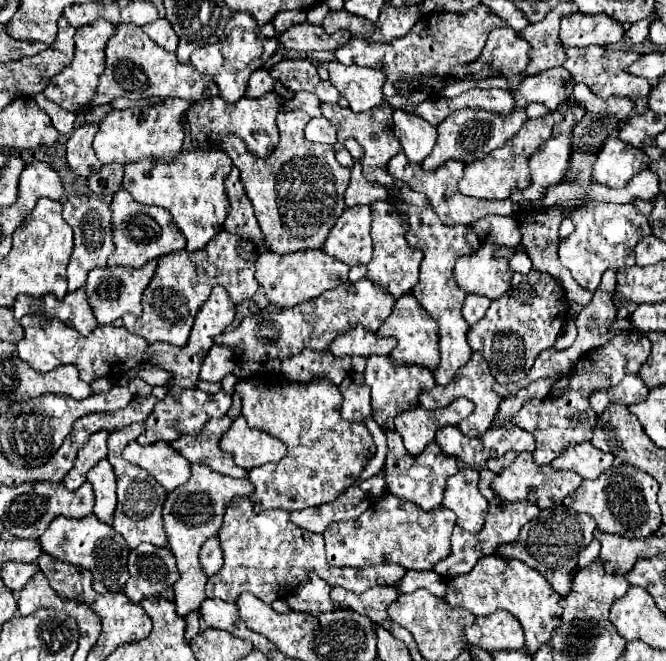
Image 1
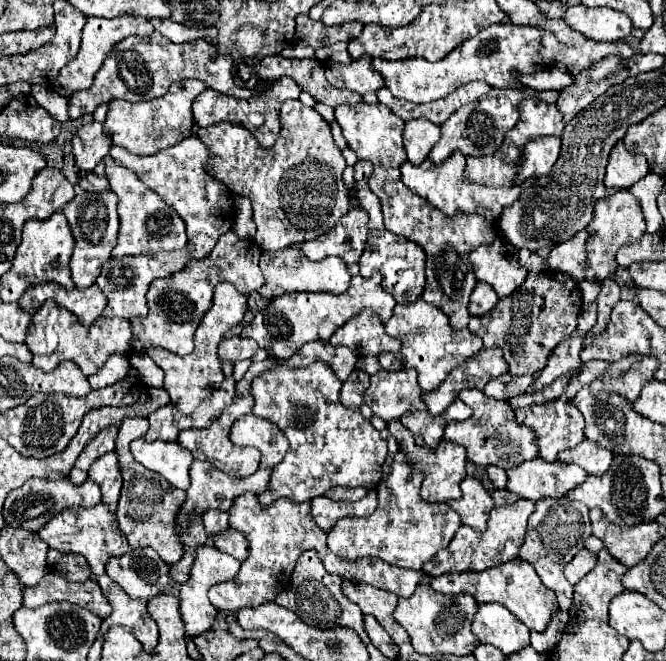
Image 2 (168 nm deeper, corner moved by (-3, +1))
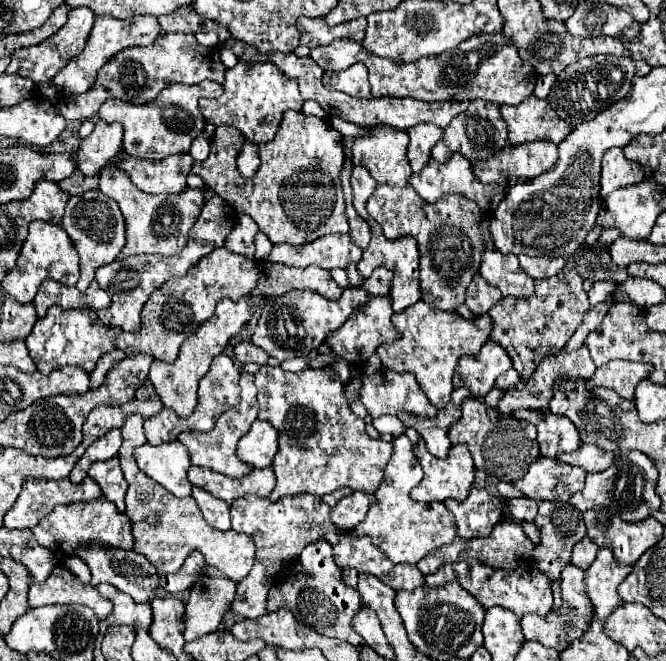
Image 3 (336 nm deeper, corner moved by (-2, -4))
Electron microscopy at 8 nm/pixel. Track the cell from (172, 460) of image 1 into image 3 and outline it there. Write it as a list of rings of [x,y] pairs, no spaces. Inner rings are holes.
[[[180,441],[164,443],[164,445],[140,445],[136,449],[136,463],[138,467],[158,481],[162,487],[166,487],[176,497],[188,497],[192,491],[192,485],[186,477],[186,471],[190,467],[190,457],[186,447]]]

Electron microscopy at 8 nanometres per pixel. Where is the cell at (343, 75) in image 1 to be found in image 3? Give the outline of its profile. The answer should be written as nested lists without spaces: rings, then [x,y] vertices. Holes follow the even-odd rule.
[[[354,63],[344,71],[326,71],[322,83],[326,89],[342,91],[352,97],[372,97],[364,63]]]

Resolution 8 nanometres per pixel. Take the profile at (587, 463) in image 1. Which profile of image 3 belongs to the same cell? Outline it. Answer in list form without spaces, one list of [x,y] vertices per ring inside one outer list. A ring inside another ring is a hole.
[[[584,443],[574,453],[556,455],[558,461],[568,463],[568,465],[576,465],[576,467],[582,467],[586,473],[596,473],[596,471],[608,469],[610,463],[612,463],[612,457],[614,457],[612,453],[602,451],[596,445],[584,445]]]

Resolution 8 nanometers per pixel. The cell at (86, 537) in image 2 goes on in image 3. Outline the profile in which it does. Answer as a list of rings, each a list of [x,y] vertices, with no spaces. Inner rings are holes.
[[[96,499],[90,503],[72,503],[72,505],[58,505],[54,507],[54,511],[50,515],[46,515],[34,529],[32,529],[36,541],[54,551],[60,557],[72,555],[74,551],[78,551],[80,547],[88,545],[90,541],[98,539],[110,547],[116,549],[132,549],[132,531],[130,531],[130,521],[124,513],[118,513],[118,509],[114,507],[114,503],[110,503],[108,499]]]

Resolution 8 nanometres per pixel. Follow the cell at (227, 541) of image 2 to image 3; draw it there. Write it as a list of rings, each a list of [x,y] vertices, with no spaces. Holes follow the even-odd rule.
[[[130,413],[126,417],[122,431],[122,447],[120,447],[120,467],[124,471],[124,477],[128,481],[126,491],[126,515],[132,523],[132,535],[134,535],[134,551],[146,555],[158,569],[158,573],[176,573],[190,551],[200,551],[206,557],[206,563],[212,567],[222,569],[226,577],[232,581],[244,579],[244,575],[254,565],[254,541],[248,535],[242,535],[234,529],[220,531],[202,519],[200,509],[196,507],[196,501],[192,497],[178,499],[170,491],[166,491],[160,483],[150,479],[146,473],[142,473],[134,461],[134,449],[138,445],[146,443],[146,435],[142,429],[144,417]]]

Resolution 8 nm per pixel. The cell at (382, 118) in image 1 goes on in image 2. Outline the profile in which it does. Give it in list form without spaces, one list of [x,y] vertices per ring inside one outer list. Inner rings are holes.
[[[343,104],[335,108],[335,120],[339,122],[343,136],[347,138],[349,148],[357,154],[359,160],[369,160],[373,164],[373,176],[371,176],[371,190],[381,202],[385,228],[397,236],[405,236],[407,240],[417,242],[425,254],[425,274],[427,284],[421,294],[423,300],[435,304],[441,308],[455,330],[467,328],[469,322],[469,296],[477,284],[477,278],[473,274],[473,266],[469,260],[469,254],[477,246],[489,246],[497,234],[491,222],[487,222],[481,214],[453,214],[447,216],[439,212],[435,206],[431,206],[425,198],[413,194],[403,182],[401,182],[401,164],[407,162],[405,148],[403,148],[403,128],[405,122],[391,114],[387,106],[381,104]]]

